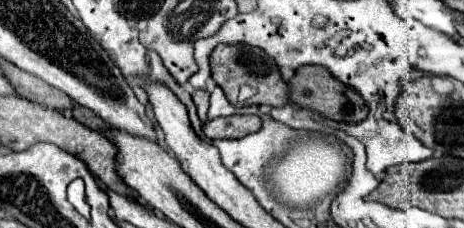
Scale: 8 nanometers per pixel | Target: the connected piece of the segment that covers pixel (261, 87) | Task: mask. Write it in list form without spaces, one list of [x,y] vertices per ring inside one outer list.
[[[219,45],[211,55],[211,69],[213,69],[215,83],[223,89],[223,93],[231,105],[237,105],[237,93],[239,93],[241,85],[251,85],[259,91],[257,105],[261,105],[261,103],[271,105],[271,107],[287,105],[287,83],[281,79],[275,61],[271,61],[271,57],[265,55],[263,51],[259,51],[257,47]]]

